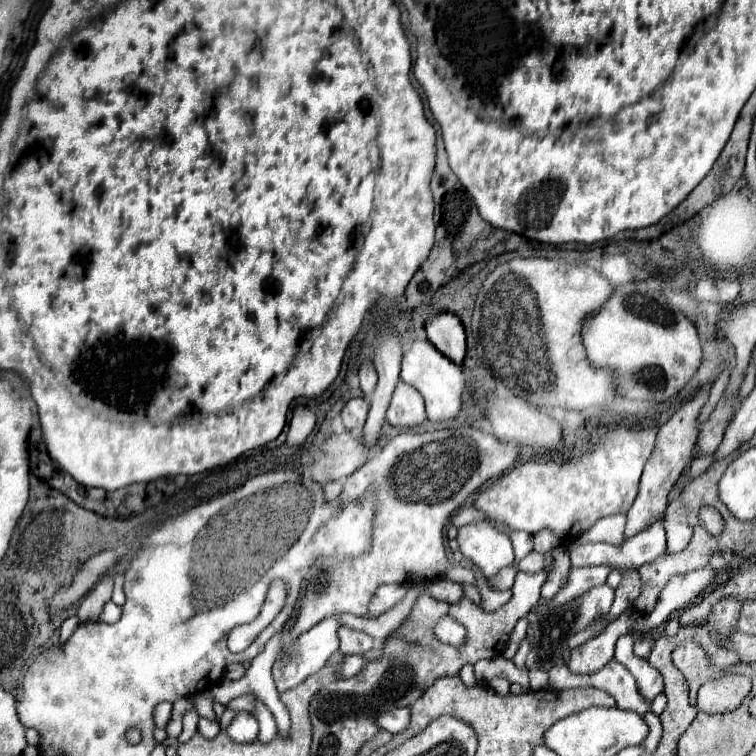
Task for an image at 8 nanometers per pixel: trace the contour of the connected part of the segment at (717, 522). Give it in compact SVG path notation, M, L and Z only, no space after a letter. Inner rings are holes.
M701 507L699 509L699 523L711 533L711 535L721 535L723 531L723 517L713 511L713 507Z

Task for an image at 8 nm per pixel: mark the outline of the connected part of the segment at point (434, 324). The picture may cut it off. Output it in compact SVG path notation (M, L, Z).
M441 313L433 321L427 323L427 337L429 341L447 355L453 363L463 365L465 359L465 329L457 315Z

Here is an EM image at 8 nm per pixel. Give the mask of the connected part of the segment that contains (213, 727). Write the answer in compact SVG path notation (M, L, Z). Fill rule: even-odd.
M199 719L199 733L203 737L215 737L215 735L219 735L219 731L221 731L219 723L213 723L213 721L207 721L207 719Z

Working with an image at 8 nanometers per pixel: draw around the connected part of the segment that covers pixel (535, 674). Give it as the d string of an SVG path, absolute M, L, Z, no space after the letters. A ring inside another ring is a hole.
M531 669L529 679L531 679L531 689L545 689L547 681L549 681L549 673L539 671L539 669Z

